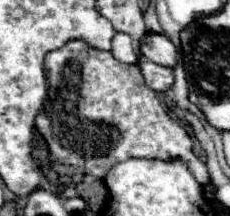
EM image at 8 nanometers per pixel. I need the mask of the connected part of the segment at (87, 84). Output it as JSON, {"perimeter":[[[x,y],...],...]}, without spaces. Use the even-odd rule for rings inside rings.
{"perimeter":[[[70,40],[66,46],[46,54],[44,72],[48,76],[50,88],[42,112],[36,116],[36,130],[44,136],[50,154],[66,166],[82,168],[86,174],[104,180],[108,170],[128,158],[150,158],[150,160],[184,160],[194,178],[206,186],[210,184],[206,164],[194,154],[194,144],[188,130],[168,114],[160,96],[146,86],[140,68],[136,64],[118,62],[112,52],[102,52],[90,48],[86,42]]]}

